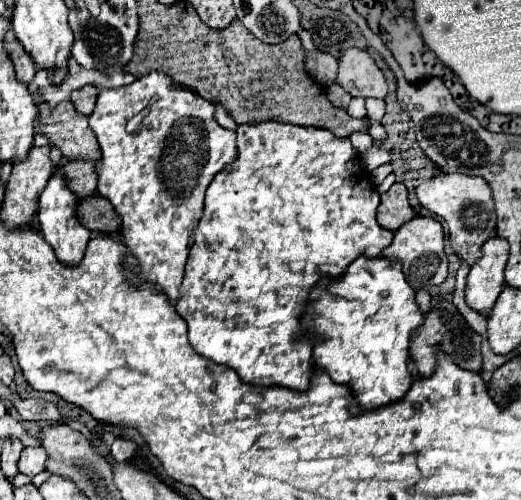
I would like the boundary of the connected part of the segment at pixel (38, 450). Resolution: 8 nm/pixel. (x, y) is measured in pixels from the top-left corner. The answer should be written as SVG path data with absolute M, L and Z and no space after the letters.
M24 447L18 461L18 471L28 477L34 477L46 469L46 461L48 453L44 451L44 447Z

